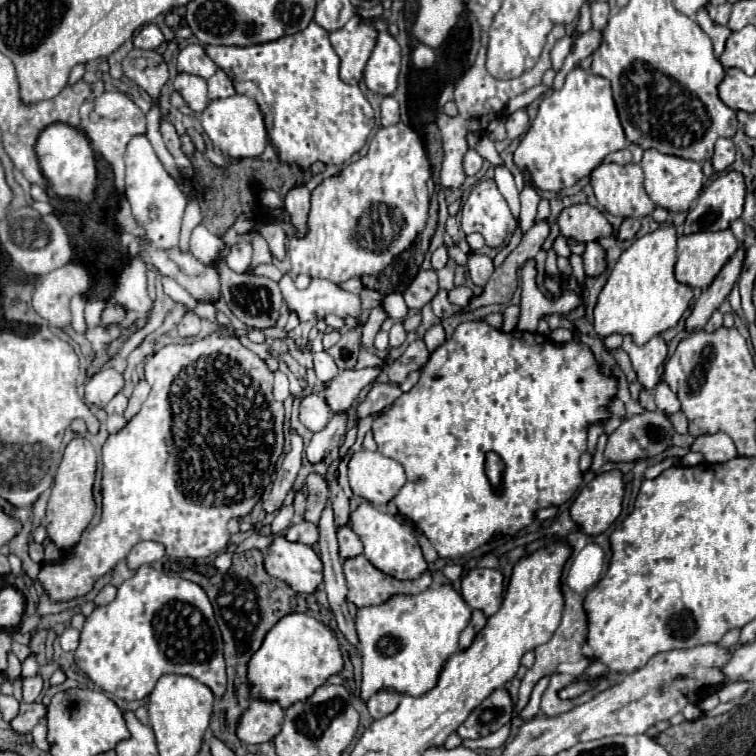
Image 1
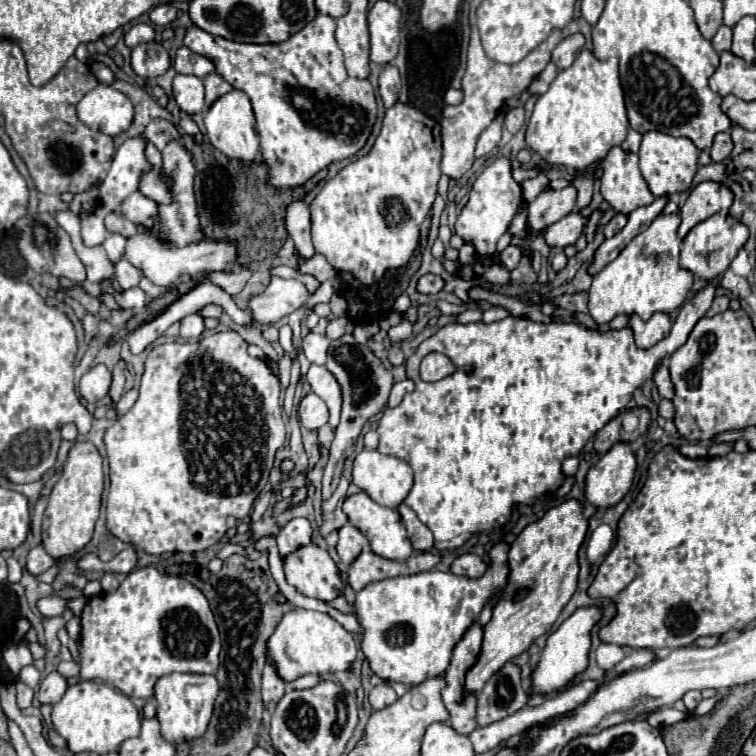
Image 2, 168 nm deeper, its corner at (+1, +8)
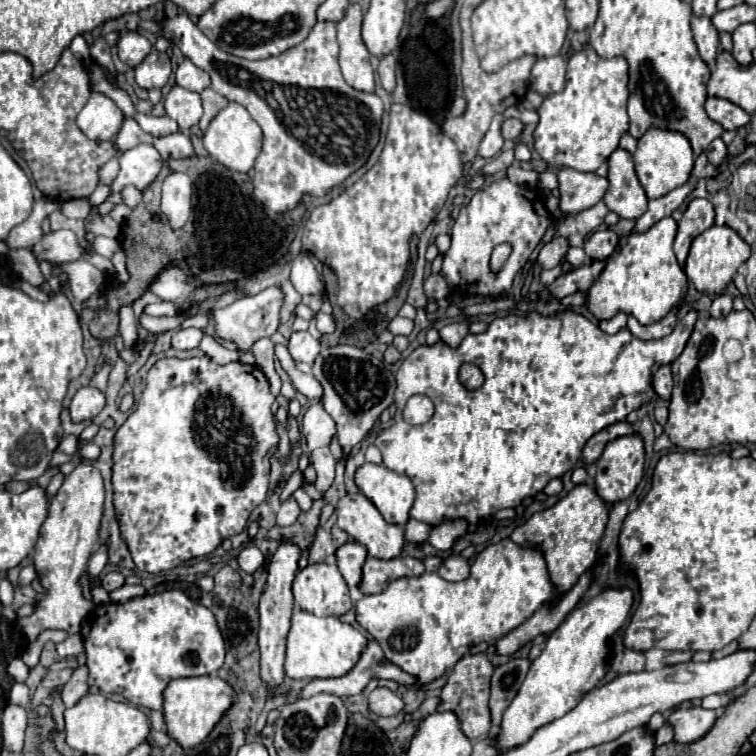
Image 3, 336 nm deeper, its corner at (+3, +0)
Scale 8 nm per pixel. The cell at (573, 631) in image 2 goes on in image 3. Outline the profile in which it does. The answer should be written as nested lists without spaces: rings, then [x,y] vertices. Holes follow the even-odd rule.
[[[610,589],[600,595],[596,595],[590,603],[584,603],[582,607],[574,609],[562,625],[552,631],[550,639],[546,641],[546,647],[542,655],[532,661],[530,671],[510,703],[510,707],[504,711],[502,727],[498,729],[496,737],[500,737],[500,747],[516,747],[542,725],[566,715],[570,709],[574,709],[580,699],[594,689],[602,677],[606,675],[606,657],[608,657],[608,639],[624,625],[628,613],[632,607],[632,591],[630,589]]]

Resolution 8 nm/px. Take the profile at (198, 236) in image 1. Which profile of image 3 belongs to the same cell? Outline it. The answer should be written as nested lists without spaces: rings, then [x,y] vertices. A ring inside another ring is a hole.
[[[170,173],[162,183],[162,213],[172,229],[182,229],[192,211],[192,181],[184,173]]]

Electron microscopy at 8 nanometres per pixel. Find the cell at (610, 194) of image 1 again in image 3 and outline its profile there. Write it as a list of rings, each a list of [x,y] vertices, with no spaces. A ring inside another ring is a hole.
[[[616,149],[608,159],[608,189],[602,201],[624,219],[638,219],[648,209],[648,197],[636,177],[632,155],[624,149]]]

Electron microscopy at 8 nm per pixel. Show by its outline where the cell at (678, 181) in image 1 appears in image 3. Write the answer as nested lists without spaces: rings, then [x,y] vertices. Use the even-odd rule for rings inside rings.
[[[648,129],[648,133],[644,133],[644,137],[638,139],[634,163],[636,163],[638,181],[642,183],[648,199],[658,199],[670,193],[672,189],[684,185],[690,179],[692,165],[694,165],[694,153],[692,153],[692,147],[688,145],[688,139],[682,133]]]

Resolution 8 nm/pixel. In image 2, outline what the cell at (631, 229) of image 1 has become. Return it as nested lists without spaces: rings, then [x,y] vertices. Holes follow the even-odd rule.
[[[614,215],[610,221],[608,221],[608,225],[606,225],[606,229],[604,229],[604,235],[610,239],[612,235],[616,235],[622,227],[626,225],[626,215]]]

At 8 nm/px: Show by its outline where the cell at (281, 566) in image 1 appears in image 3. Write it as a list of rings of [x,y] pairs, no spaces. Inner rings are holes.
[[[306,565],[296,573],[292,593],[294,603],[314,615],[344,615],[352,609],[348,585],[336,565]]]

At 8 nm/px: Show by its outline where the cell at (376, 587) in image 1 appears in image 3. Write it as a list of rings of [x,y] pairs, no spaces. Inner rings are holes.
[[[368,557],[362,571],[360,591],[364,595],[368,593],[380,593],[386,589],[386,585],[400,577],[418,577],[426,571],[424,563],[414,557],[400,557],[392,561],[380,561],[374,557]]]

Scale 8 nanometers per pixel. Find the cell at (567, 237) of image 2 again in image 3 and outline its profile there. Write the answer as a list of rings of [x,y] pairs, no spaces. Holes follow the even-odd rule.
[[[554,237],[550,243],[546,243],[542,249],[540,249],[540,255],[538,255],[538,263],[544,267],[544,269],[552,269],[556,265],[560,265],[566,257],[570,249],[570,243],[566,237]]]

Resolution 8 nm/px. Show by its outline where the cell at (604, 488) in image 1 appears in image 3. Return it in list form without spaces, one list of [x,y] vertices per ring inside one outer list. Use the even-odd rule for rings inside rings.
[[[640,435],[610,441],[596,465],[596,493],[608,505],[628,499],[644,473],[644,443]]]

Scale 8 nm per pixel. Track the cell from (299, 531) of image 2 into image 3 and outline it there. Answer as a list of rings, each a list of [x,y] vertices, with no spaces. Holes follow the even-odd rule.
[[[282,543],[268,565],[268,581],[260,597],[260,633],[258,633],[258,645],[262,653],[260,675],[270,691],[278,689],[284,681],[284,649],[286,649],[286,635],[290,629],[290,617],[294,607],[294,597],[290,587],[298,571],[298,561],[300,561],[300,547],[296,543]]]

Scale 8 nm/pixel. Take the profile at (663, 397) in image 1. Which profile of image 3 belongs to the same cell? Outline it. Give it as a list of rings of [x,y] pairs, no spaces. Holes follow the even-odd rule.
[[[664,365],[664,367],[660,367],[660,369],[656,371],[652,385],[654,385],[654,391],[658,393],[660,399],[670,401],[670,395],[672,395],[672,375],[670,375],[670,365]]]

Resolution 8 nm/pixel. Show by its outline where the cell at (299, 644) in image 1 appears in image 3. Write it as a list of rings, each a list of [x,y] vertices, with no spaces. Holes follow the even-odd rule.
[[[294,609],[292,627],[286,641],[286,661],[284,671],[290,679],[324,679],[324,677],[342,677],[348,673],[368,641],[352,625],[342,623],[338,617],[316,617],[314,613]]]

